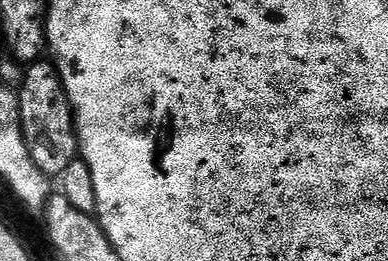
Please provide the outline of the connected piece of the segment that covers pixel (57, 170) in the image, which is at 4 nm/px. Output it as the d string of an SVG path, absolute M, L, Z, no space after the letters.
M40 62L30 65L24 71L23 82L17 89L19 93L19 117L21 130L25 138L25 146L29 150L29 158L49 178L59 178L66 167L79 156L79 138L75 134L75 115L71 109L69 98L65 94L65 86L59 77L59 69L51 62Z

